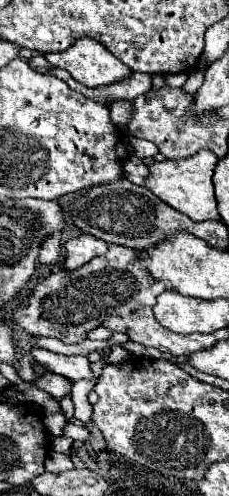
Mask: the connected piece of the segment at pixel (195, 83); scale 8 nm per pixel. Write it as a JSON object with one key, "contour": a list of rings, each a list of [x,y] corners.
{"contour":[[[200,71],[200,73],[190,75],[190,77],[188,77],[188,81],[186,81],[186,85],[184,85],[184,91],[186,91],[188,95],[194,95],[194,93],[200,89],[202,81],[204,81],[204,73],[202,73],[202,71]]]}

